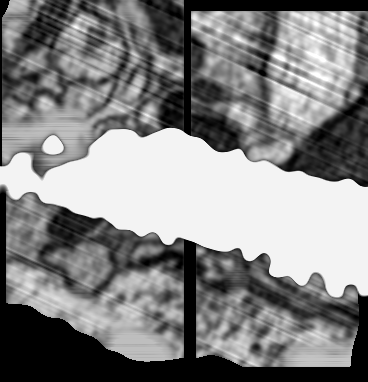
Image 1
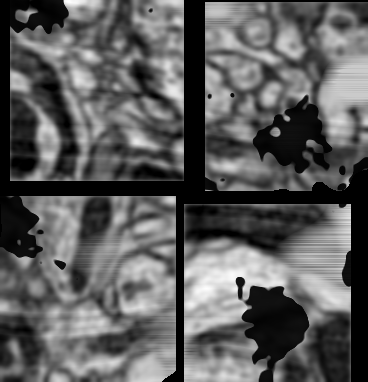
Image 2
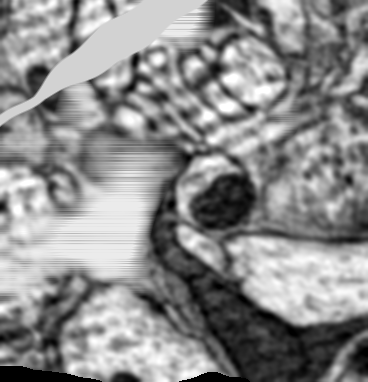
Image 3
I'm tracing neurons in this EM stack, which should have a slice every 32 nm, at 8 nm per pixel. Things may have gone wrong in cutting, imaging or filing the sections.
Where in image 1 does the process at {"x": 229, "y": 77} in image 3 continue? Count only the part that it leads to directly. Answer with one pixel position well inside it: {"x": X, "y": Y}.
{"x": 90, "y": 48}

